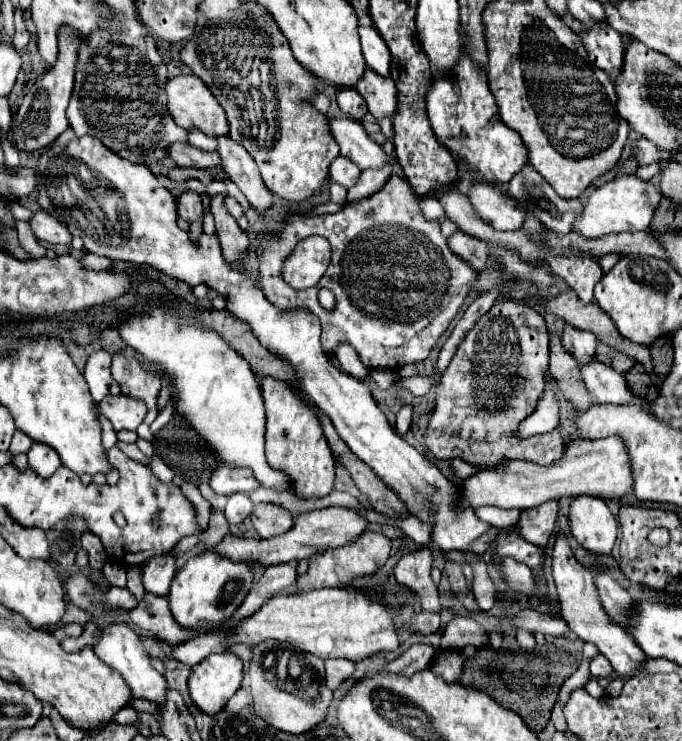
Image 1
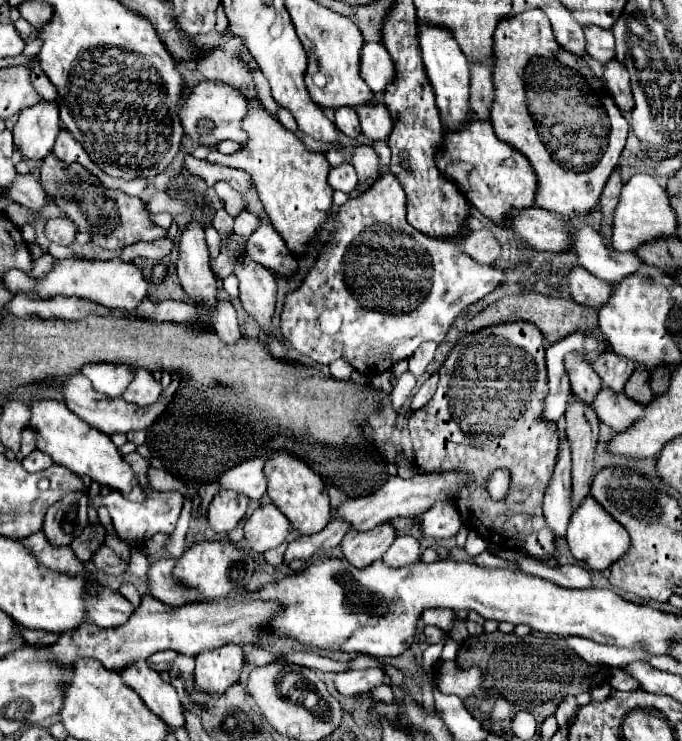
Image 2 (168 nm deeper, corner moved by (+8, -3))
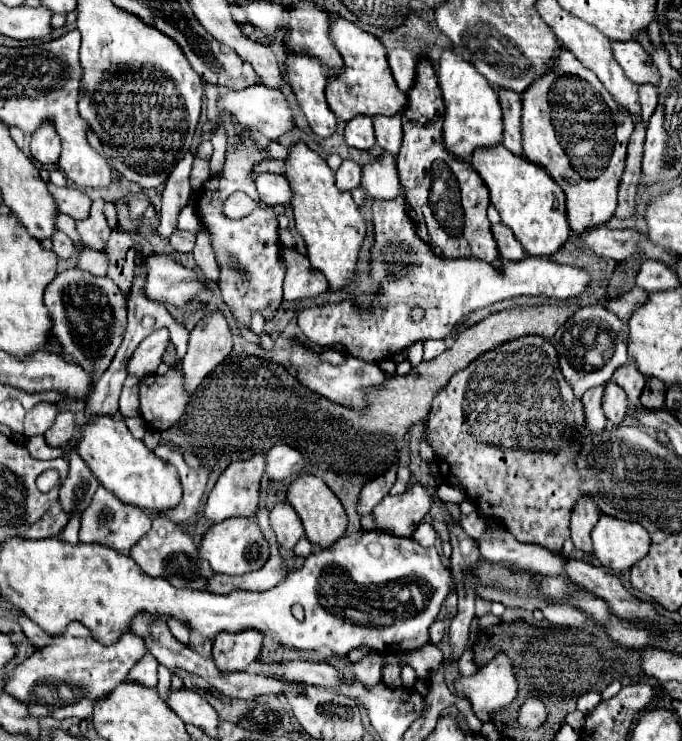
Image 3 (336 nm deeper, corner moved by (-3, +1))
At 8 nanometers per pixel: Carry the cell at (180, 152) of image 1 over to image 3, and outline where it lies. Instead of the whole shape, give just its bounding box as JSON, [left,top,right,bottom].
[255,172,291,204]

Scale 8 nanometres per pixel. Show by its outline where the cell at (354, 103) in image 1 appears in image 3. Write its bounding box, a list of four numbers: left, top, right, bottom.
[345,116,375,150]

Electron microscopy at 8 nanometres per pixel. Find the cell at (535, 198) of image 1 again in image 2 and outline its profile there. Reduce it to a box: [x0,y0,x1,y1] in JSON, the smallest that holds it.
[572,222,642,284]

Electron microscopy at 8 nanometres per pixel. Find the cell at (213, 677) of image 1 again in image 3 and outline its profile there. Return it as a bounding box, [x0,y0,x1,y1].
[213,632,261,672]

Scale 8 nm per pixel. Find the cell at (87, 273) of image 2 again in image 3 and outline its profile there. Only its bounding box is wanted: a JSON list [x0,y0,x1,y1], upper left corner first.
[139,256,201,306]

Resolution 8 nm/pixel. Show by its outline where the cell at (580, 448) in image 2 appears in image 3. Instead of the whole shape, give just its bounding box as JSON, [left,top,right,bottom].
[571,494,599,554]

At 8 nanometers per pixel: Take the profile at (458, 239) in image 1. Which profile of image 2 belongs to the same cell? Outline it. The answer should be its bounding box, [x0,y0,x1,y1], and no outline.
[460,228,500,264]

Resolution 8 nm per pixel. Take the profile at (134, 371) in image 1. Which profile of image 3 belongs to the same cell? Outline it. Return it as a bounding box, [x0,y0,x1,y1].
[139,368,189,432]

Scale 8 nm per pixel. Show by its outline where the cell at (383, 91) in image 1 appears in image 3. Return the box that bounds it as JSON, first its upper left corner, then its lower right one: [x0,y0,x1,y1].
[373,116,403,156]

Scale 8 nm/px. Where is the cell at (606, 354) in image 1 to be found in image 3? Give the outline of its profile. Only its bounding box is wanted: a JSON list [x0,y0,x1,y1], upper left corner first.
[611,362,645,406]

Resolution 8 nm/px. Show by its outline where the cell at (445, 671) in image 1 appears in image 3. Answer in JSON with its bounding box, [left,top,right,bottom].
[455,654,517,722]

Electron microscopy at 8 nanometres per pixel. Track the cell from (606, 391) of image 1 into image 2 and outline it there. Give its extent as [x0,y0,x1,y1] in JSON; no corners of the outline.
[592,388,644,432]

